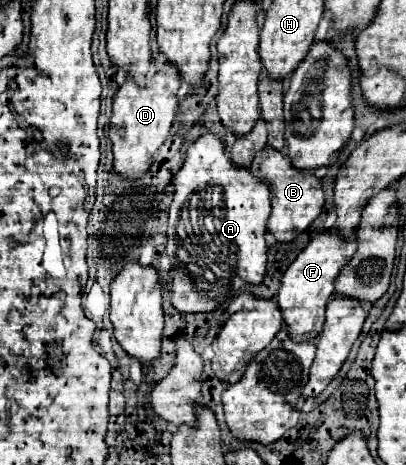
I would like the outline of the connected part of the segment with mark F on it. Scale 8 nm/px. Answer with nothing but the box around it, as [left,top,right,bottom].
[277,230,357,342]

